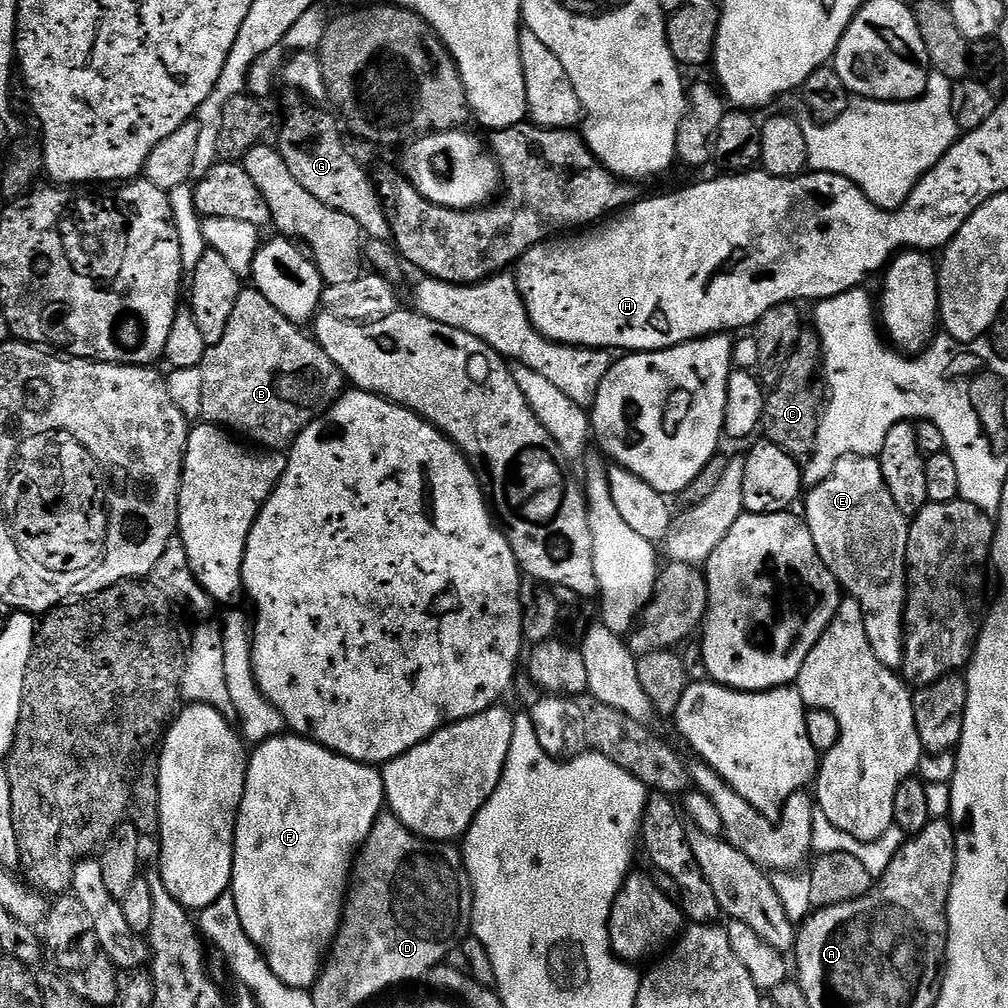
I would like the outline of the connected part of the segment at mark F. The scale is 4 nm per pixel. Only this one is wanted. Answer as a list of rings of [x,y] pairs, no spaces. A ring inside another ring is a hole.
[[[281,734],[275,736],[273,740],[266,741],[265,744],[255,745],[248,761],[248,777],[244,787],[244,797],[240,803],[240,813],[236,816],[236,845],[230,891],[238,906],[238,918],[242,918],[242,926],[246,934],[260,947],[260,953],[266,958],[270,970],[274,970],[274,974],[278,974],[278,978],[282,978],[286,986],[308,990],[320,977],[320,969],[336,938],[336,932],[340,929],[340,918],[344,915],[356,854],[364,845],[364,840],[370,834],[385,804],[384,777],[379,767],[347,760],[346,757],[331,752],[329,748],[313,744],[311,740],[305,740],[303,736],[295,734]]]

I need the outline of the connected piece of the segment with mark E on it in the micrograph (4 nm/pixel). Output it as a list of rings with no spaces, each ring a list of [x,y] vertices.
[[[844,456],[834,466],[830,478],[815,485],[803,501],[802,519],[818,546],[822,562],[834,574],[837,585],[862,608],[866,622],[866,638],[878,658],[887,668],[896,670],[904,661],[904,601],[908,598],[908,569],[906,546],[908,545],[909,517],[894,506],[890,490],[886,490],[886,478],[882,478],[880,462],[874,456]]]

